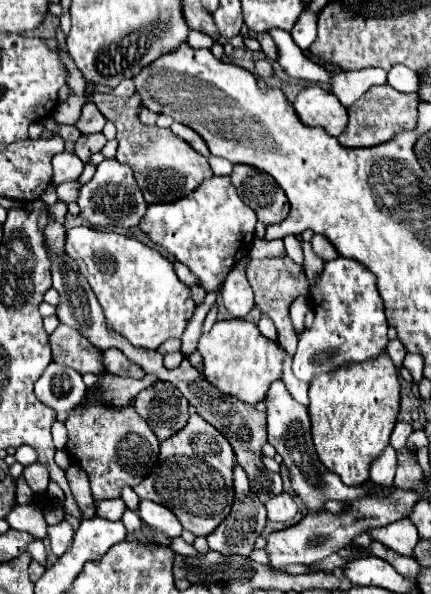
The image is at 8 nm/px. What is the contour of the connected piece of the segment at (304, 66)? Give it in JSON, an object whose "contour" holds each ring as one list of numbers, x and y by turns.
{"contour":[[274,30,270,34,276,42,278,48,278,64,282,66,282,70,290,76,290,78,298,78,298,80,308,80,308,82,320,82,320,84,328,84,330,76,326,72,326,68,322,68,320,64,316,64,314,60,310,60,292,40,290,32,282,32,282,30]]}

